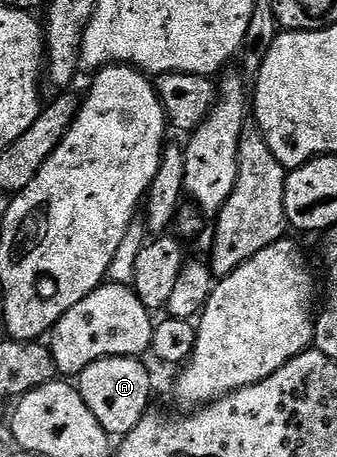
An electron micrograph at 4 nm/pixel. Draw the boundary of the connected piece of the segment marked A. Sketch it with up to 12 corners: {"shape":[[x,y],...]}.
{"shape":[[104,357],[76,378],[100,427],[130,433],[151,408],[137,357]]}

